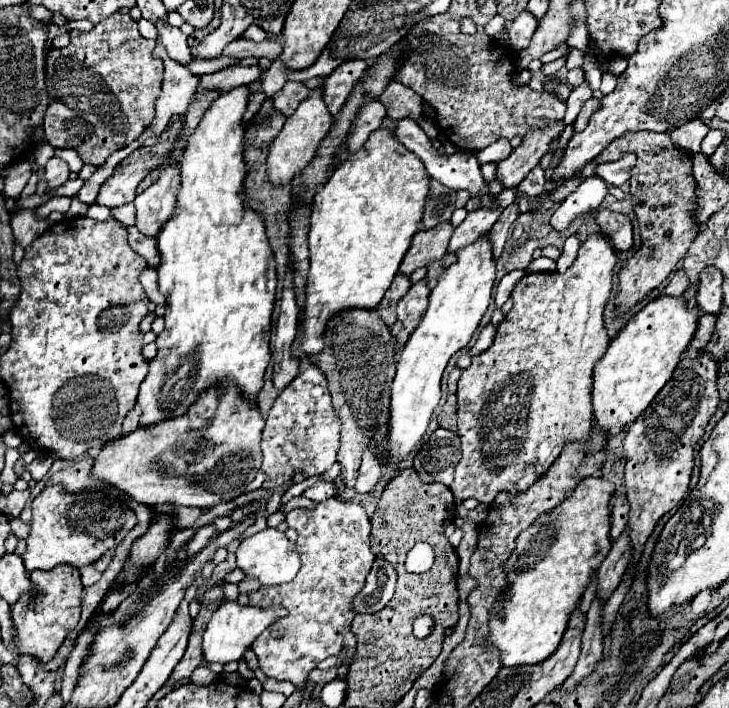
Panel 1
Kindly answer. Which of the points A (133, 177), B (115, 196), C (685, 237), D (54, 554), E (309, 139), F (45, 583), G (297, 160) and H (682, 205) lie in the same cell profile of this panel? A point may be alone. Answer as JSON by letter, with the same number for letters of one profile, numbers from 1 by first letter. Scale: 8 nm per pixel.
{"A":1,"B":1,"C":2,"D":3,"E":4,"F":5,"G":4,"H":2}

